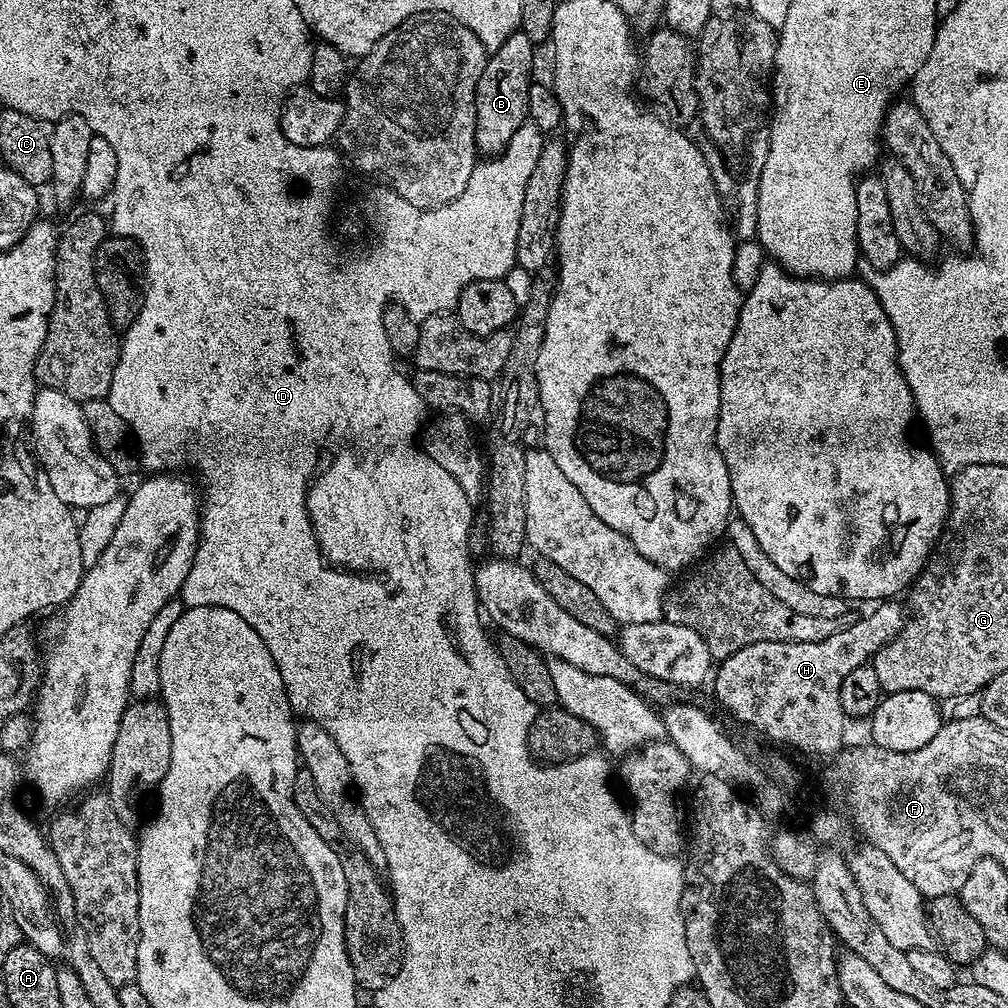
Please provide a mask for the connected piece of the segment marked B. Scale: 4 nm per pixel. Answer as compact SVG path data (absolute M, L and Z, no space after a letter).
M517 30L506 38L506 42L491 49L482 78L476 87L476 150L481 157L491 158L506 150L510 138L528 120L528 86L533 83L532 39Z

